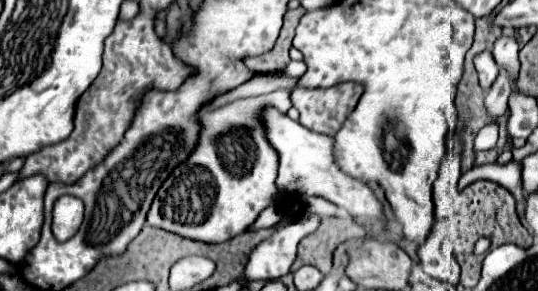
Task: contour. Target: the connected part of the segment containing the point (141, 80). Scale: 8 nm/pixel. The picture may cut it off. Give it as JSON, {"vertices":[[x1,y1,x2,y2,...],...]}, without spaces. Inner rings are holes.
{"vertices":[[118,19,112,35,106,39,102,59,102,71,76,103,74,131,70,137,30,155,24,161,18,179,44,175,48,181,60,181,66,185,78,181,90,167,100,163,114,145,120,143,140,103,138,97,146,89,156,87,162,91,174,91,182,79,192,73,190,67,174,57,170,45,154,33,154,25,134,25,132,21,122,19]]}

